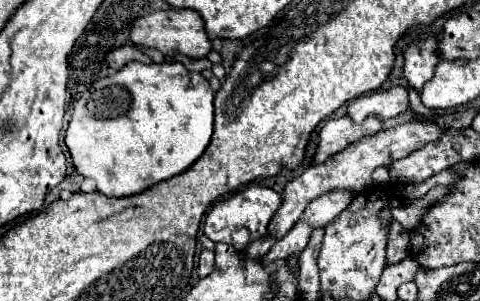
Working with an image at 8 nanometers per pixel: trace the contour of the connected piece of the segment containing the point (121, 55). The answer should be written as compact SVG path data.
M121 46L121 48L117 48L115 52L111 52L111 54L107 56L107 64L109 64L113 70L119 70L119 68L123 68L127 62L133 62L133 60L143 62L143 64L151 64L151 58L149 58L147 54L143 54L137 46Z

